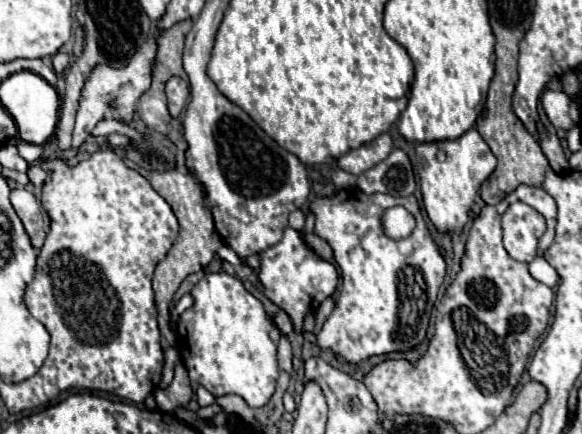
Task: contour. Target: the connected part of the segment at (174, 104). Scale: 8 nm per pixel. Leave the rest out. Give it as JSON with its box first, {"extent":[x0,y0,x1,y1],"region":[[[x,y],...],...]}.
{"extent":[165,77,189,117],"region":[[[171,77],[165,85],[165,91],[167,91],[167,101],[169,101],[169,113],[173,117],[179,117],[179,113],[185,107],[185,99],[189,95],[189,83],[179,77]]]}

